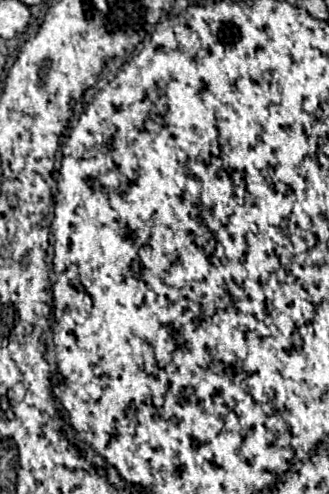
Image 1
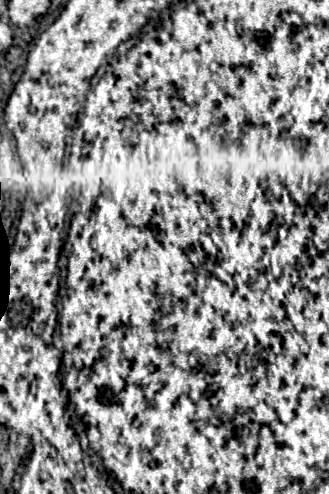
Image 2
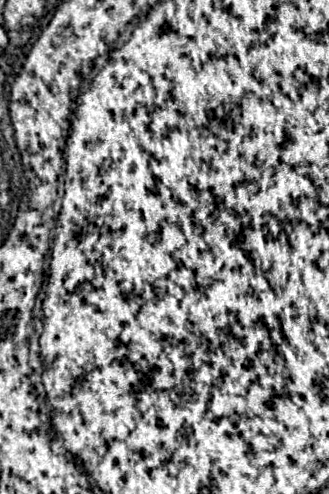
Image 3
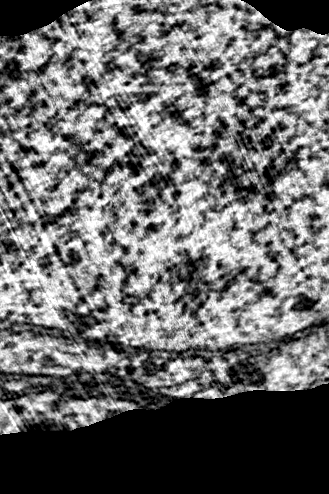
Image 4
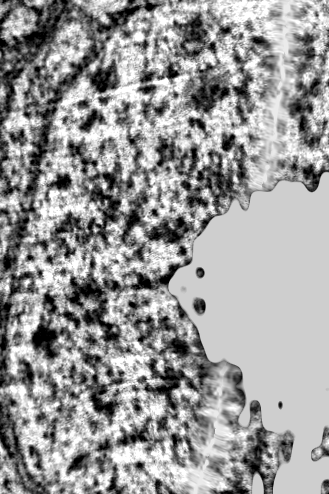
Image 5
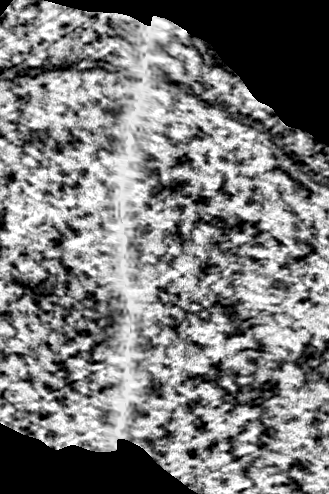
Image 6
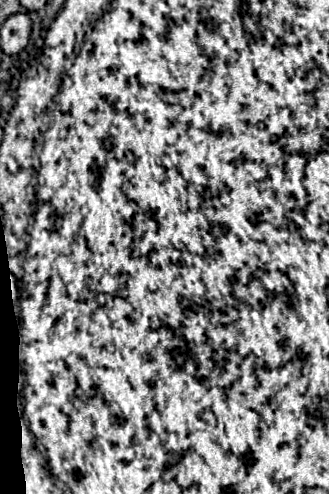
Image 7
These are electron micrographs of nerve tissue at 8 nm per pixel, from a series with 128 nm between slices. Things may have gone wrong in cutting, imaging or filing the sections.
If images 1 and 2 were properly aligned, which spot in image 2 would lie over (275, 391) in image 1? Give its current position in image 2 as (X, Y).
(296, 393)

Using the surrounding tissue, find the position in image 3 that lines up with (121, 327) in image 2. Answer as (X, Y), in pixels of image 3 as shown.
(117, 329)

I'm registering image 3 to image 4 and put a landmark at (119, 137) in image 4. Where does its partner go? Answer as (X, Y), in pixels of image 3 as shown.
(233, 241)

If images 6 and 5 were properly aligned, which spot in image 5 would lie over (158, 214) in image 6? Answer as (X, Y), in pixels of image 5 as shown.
(115, 308)

